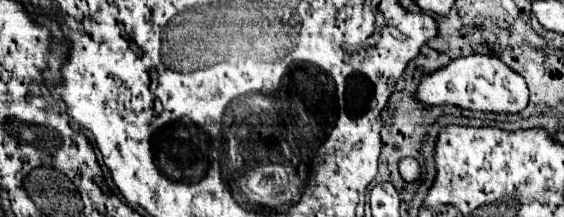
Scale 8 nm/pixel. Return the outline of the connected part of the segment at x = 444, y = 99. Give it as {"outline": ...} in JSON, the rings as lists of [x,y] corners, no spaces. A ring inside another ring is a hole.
{"outline":[[[468,55],[454,59],[450,65],[442,67],[432,75],[426,75],[418,87],[416,97],[428,105],[452,103],[472,111],[516,113],[528,105],[528,87],[524,79],[510,67],[506,67],[500,59],[488,55]]]}

